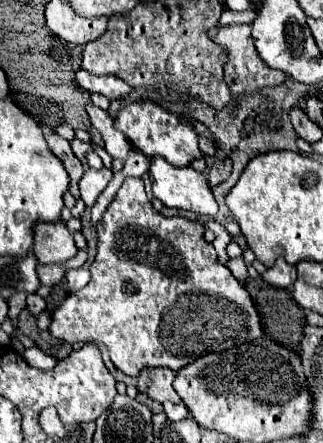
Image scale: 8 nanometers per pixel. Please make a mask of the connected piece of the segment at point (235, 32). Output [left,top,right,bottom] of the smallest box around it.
[209,24,285,96]

